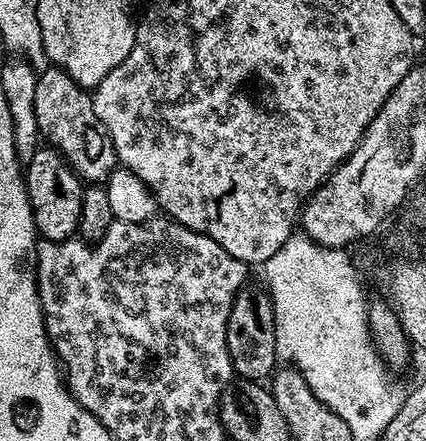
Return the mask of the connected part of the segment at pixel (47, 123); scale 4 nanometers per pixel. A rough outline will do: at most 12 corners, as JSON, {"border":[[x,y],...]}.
{"border":[[38,72],[39,134],[83,181],[117,167],[92,92]]}

